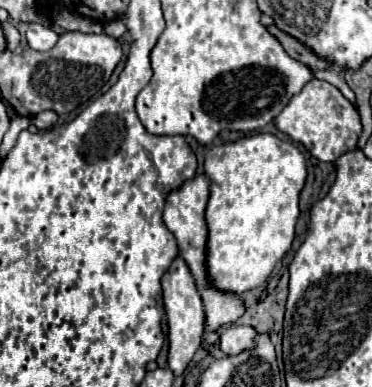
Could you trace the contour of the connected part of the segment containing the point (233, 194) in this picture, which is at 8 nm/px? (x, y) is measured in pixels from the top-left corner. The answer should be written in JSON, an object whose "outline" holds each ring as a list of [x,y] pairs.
{"outline":[[[270,133],[242,137],[234,143],[212,147],[204,161],[206,177],[210,179],[210,199],[206,205],[206,275],[208,283],[224,293],[242,295],[260,287],[274,265],[284,257],[294,241],[294,225],[298,221],[298,197],[306,181],[306,161],[296,145],[280,141]]]}

